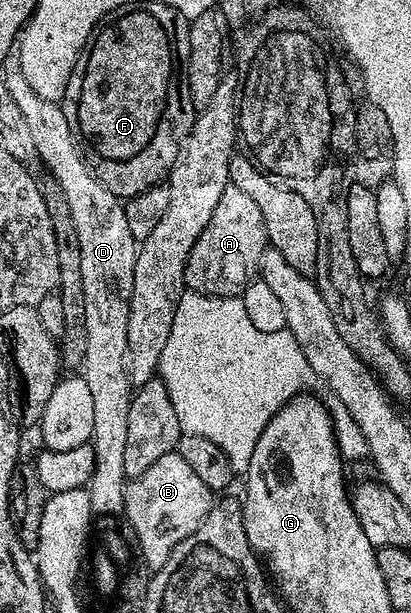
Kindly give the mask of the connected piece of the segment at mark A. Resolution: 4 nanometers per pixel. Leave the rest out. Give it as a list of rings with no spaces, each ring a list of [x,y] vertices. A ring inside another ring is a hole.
[[[232,184],[226,186],[208,224],[204,224],[204,232],[200,232],[196,244],[192,244],[192,252],[188,252],[184,268],[185,289],[221,298],[241,295],[267,248],[264,216],[260,207],[250,199],[248,192]]]

